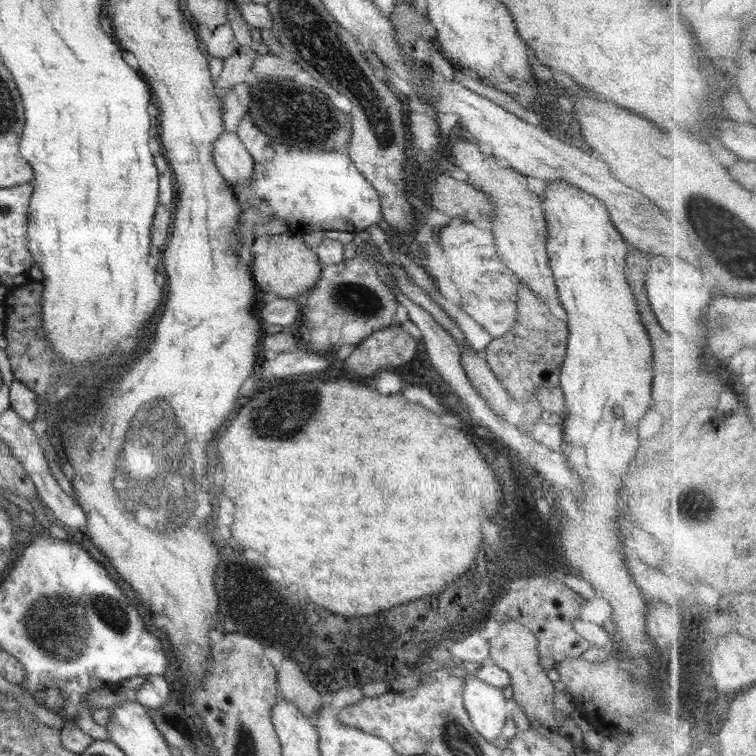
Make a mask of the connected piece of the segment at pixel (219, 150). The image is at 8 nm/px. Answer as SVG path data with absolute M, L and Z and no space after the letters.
M224 131L214 141L211 158L234 190L249 185L249 178L254 172L254 159L236 133Z

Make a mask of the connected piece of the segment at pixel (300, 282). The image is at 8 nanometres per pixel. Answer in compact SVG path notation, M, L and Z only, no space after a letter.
M290 230L270 235L266 252L256 254L249 265L257 288L264 295L278 298L298 298L299 294L313 289L318 284L322 268L317 254L308 249L301 234Z

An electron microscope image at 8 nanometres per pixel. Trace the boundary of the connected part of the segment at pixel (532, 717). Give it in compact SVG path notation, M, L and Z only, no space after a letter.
M505 620L500 624L499 633L489 641L490 662L502 668L510 675L510 686L513 690L513 699L526 714L531 728L540 728L539 734L551 736L559 731L560 722L554 715L554 682L548 679L547 671L539 663L537 640L533 632L520 624L517 620Z

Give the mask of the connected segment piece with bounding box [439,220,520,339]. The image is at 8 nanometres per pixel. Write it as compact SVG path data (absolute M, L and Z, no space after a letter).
M472 223L442 226L440 241L452 269L452 280L460 293L461 307L494 339L509 333L518 318L517 289L520 279L503 265L497 255L493 234Z

